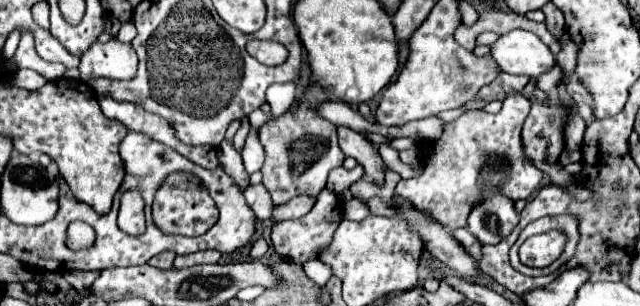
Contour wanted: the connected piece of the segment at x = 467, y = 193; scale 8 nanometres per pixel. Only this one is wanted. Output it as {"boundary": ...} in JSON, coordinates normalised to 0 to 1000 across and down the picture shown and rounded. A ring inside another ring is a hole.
{"boundary":[[[797,307],[788,327],[784,359],[778,373],[763,373],[756,359],[734,359],[734,366],[722,373],[716,392],[697,405],[691,451],[681,464],[681,503],[675,510],[675,523],[666,529],[663,562],[653,582],[625,588],[616,621],[616,641],[647,667],[647,680],[653,680],[653,686],[672,686],[675,706],[694,745],[700,745],[700,758],[728,739],[731,680],[738,667],[744,667],[744,654],[750,654],[750,641],[788,634],[797,654],[828,647],[831,627],[847,595],[847,562],[841,549],[831,549],[831,536],[819,516],[819,497],[816,497],[813,425],[816,425],[816,405],[822,392],[825,366],[828,366],[828,327],[822,327],[816,307]]]}

